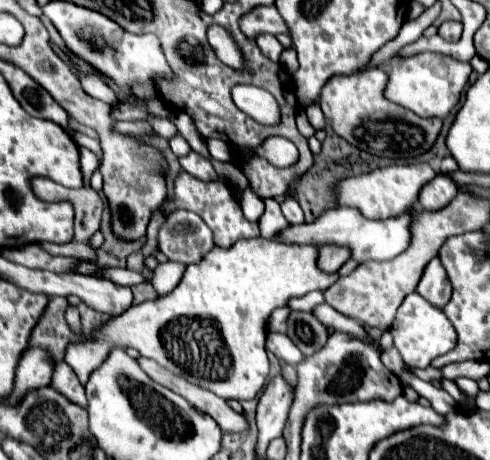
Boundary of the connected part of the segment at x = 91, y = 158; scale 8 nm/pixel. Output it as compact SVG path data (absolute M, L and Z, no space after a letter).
M79 148L79 152L81 152L81 170L85 174L85 186L89 186L89 178L99 168L101 158L95 152L87 150L87 148Z

